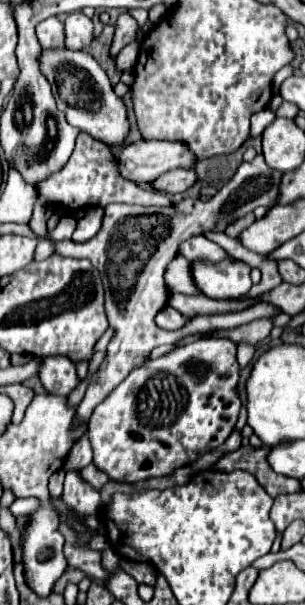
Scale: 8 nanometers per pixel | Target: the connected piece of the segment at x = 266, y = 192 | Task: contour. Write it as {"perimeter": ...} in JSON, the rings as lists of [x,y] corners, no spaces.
{"perimeter":[[[258,154],[252,162],[242,162],[236,170],[236,174],[214,194],[210,200],[202,202],[198,198],[188,198],[172,206],[128,206],[128,204],[110,204],[106,206],[106,214],[102,220],[100,232],[86,242],[74,242],[74,240],[62,240],[54,242],[48,238],[46,230],[46,217],[54,212],[53,206],[40,196],[34,208],[34,216],[30,220],[30,228],[36,234],[38,240],[48,240],[54,244],[56,254],[60,256],[72,256],[72,258],[88,258],[92,266],[100,272],[102,284],[104,284],[104,298],[106,298],[106,316],[110,326],[114,328],[114,338],[110,340],[106,348],[106,358],[100,364],[100,368],[90,376],[90,384],[86,388],[84,400],[76,408],[76,420],[74,428],[88,422],[88,416],[92,416],[94,408],[128,376],[136,364],[142,364],[148,356],[148,352],[160,344],[174,344],[186,334],[194,332],[206,332],[206,330],[220,330],[220,328],[234,328],[246,322],[252,322],[256,318],[270,318],[280,314],[280,310],[268,302],[260,302],[252,308],[246,308],[242,312],[228,312],[228,314],[201,315],[193,318],[178,330],[168,332],[160,330],[154,324],[154,316],[158,310],[162,310],[168,304],[170,290],[164,280],[164,272],[168,264],[176,258],[178,246],[198,234],[206,232],[224,232],[228,224],[234,220],[246,216],[256,206],[274,206],[278,196],[278,184],[282,174],[268,168],[264,162],[264,156]]]}

